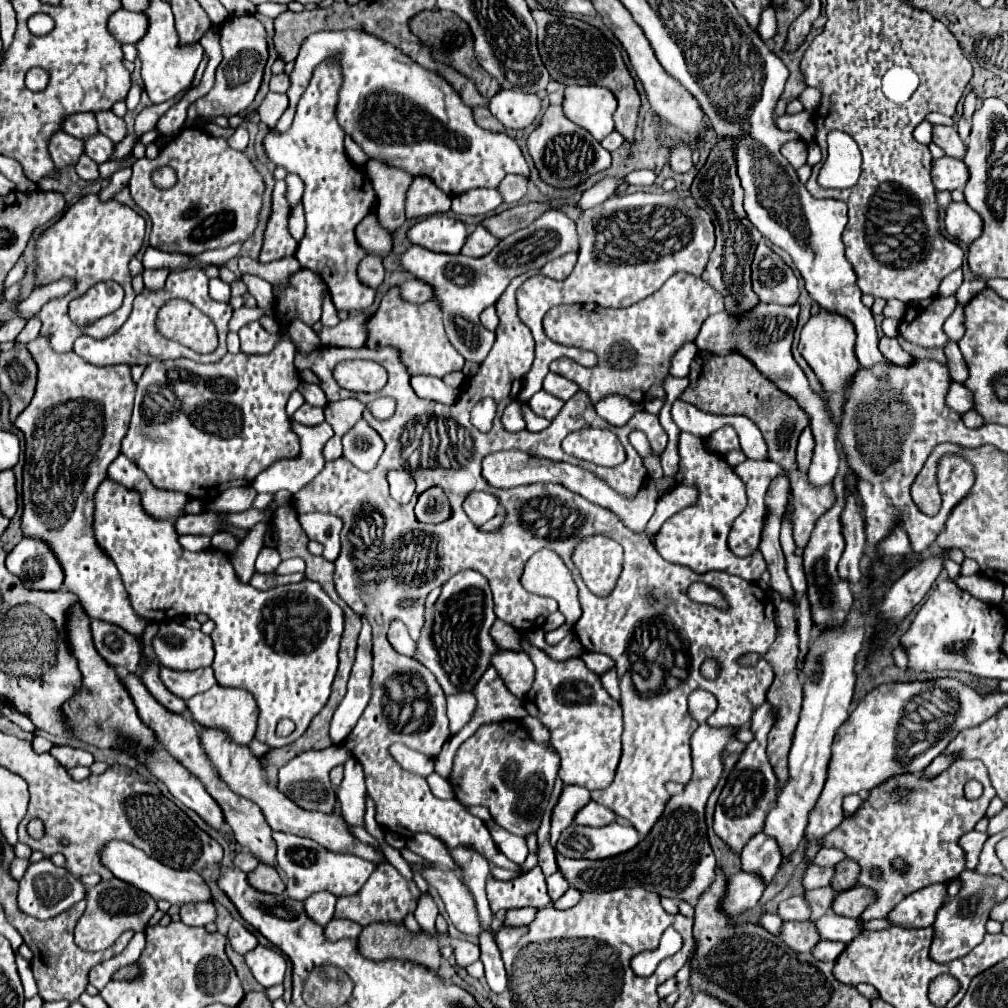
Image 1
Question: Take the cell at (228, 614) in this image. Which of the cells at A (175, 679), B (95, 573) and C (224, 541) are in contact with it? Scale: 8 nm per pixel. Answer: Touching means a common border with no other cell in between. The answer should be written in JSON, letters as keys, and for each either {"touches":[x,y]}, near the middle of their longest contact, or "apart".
{"A":{"touches":[214,674]},"B":{"touches":[111,558]},"C":{"touches":[220,548]}}

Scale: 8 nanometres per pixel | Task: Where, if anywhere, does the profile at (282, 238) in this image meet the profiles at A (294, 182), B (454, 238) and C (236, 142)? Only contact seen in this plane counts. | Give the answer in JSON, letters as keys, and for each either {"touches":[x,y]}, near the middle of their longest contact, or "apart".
{"A":{"touches":[286,195]},"B":"apart","C":"apart"}

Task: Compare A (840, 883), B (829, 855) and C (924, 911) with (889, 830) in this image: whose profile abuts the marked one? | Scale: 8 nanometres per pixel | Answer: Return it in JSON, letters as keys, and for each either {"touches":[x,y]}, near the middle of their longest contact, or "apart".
{"A":{"touches":[859,868]},"B":{"touches":[836,848]},"C":{"touches":[912,893]}}

